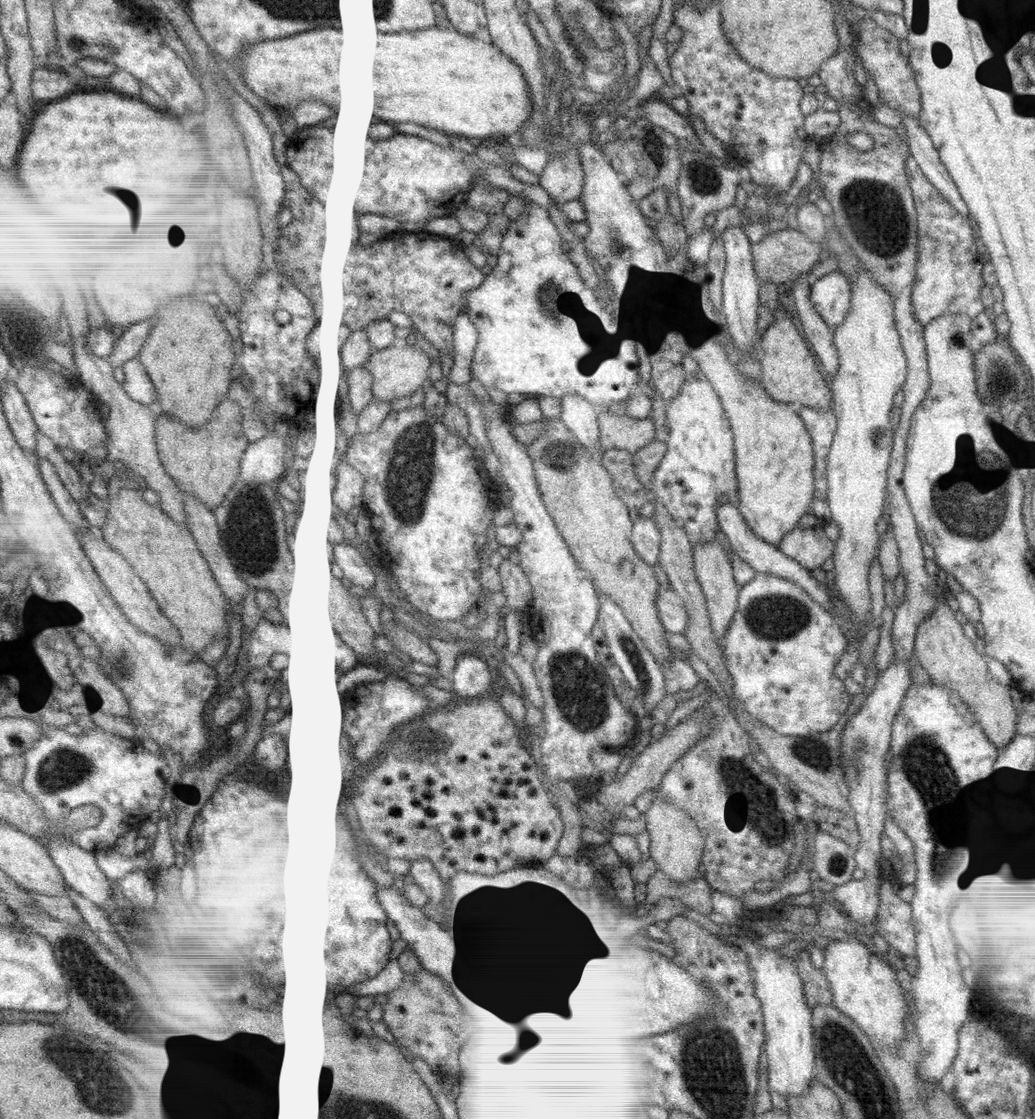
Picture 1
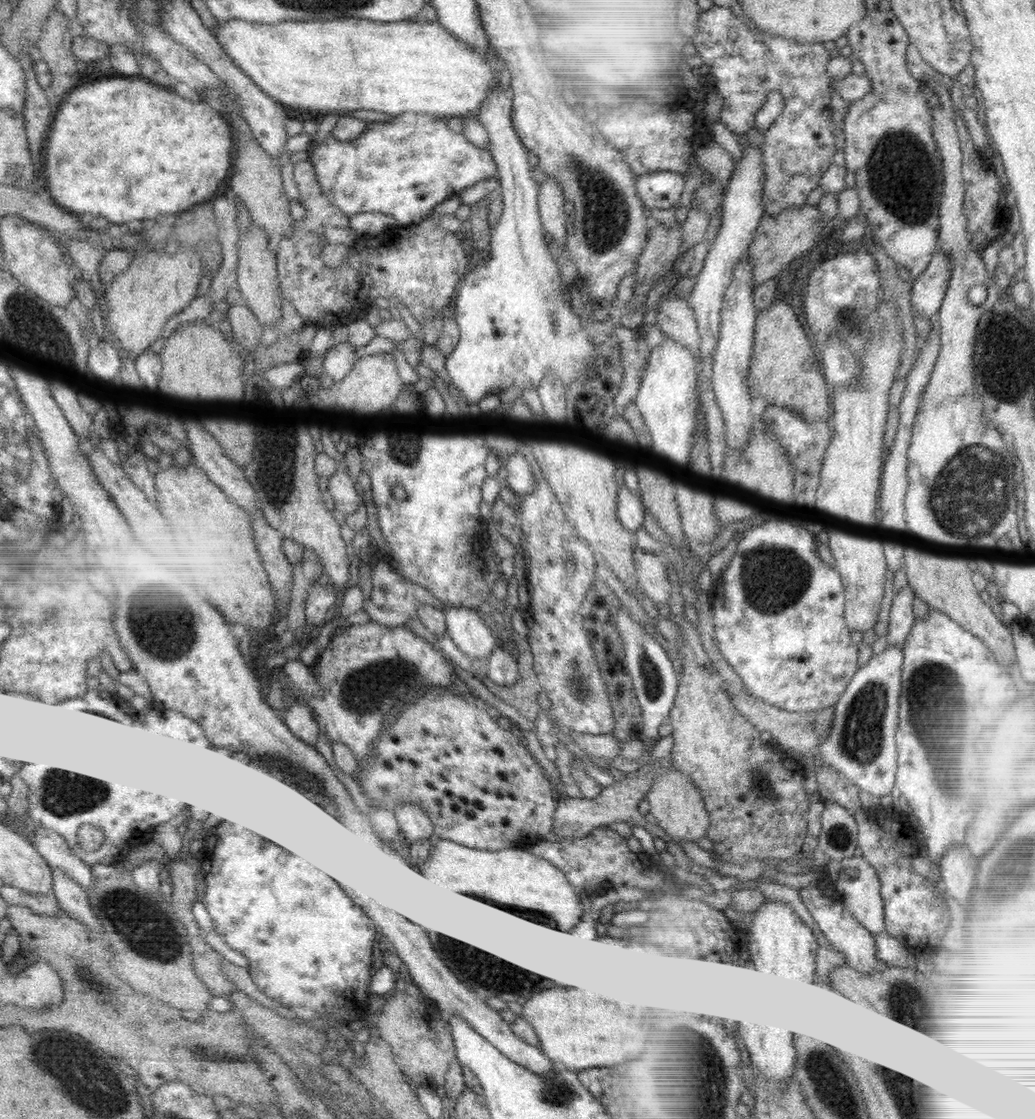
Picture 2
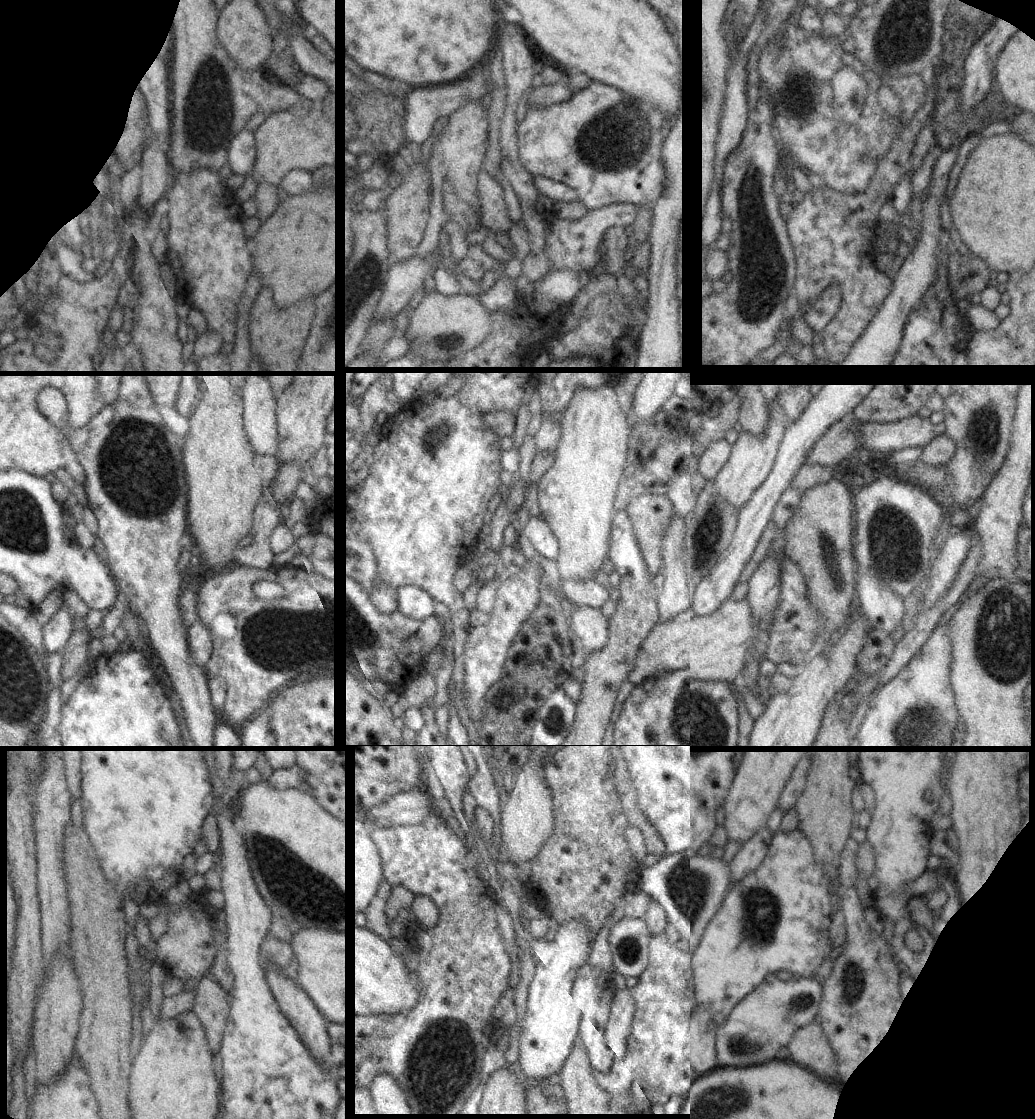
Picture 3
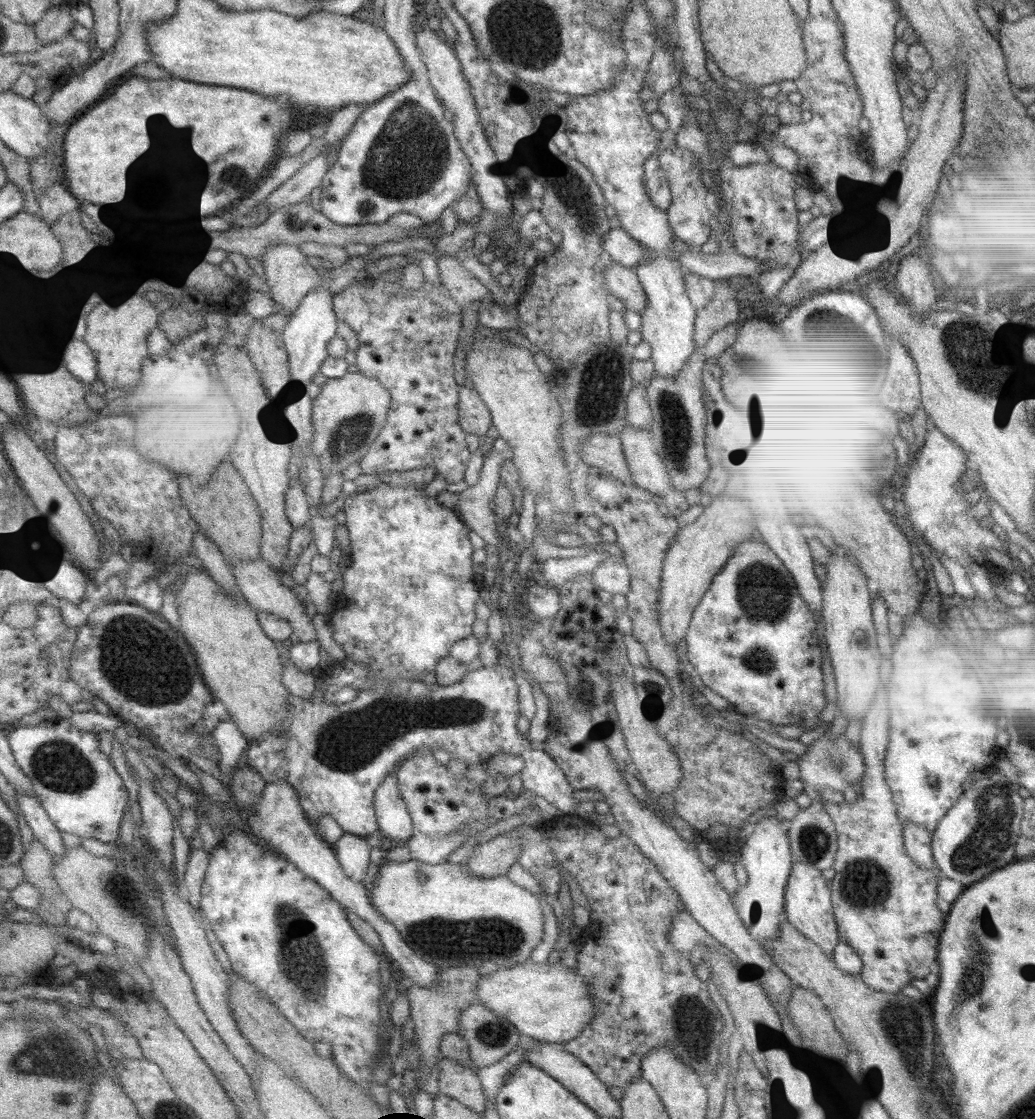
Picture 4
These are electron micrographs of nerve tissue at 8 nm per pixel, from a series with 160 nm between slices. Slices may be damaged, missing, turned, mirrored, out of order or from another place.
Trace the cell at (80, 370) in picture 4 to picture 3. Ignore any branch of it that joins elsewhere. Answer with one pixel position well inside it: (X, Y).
(242, 157)

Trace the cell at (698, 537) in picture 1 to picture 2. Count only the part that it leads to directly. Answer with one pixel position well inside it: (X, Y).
(666, 395)

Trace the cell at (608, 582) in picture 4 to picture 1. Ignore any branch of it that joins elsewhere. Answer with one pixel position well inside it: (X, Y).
(670, 610)

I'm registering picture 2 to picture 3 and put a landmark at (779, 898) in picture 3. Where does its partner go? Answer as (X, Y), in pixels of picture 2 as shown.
(944, 661)

